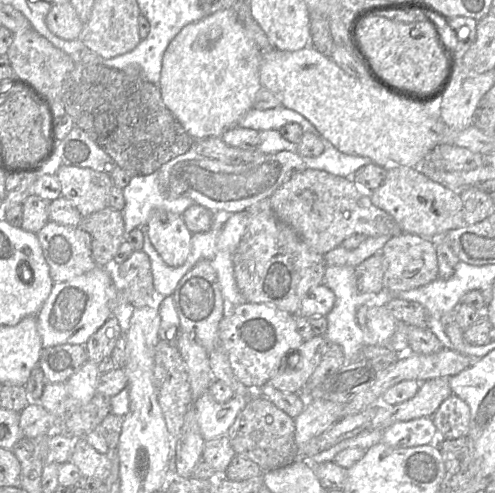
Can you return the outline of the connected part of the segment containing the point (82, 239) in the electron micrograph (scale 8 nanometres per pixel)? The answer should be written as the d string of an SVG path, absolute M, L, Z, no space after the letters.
M48 221L36 236L54 283L69 281L90 272L97 266L92 257L90 235L79 227L65 226Z

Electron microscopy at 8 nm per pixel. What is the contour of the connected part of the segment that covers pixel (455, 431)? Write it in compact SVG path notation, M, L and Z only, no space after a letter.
M451 394L438 407L432 420L440 439L457 439L468 435L470 408L455 394Z

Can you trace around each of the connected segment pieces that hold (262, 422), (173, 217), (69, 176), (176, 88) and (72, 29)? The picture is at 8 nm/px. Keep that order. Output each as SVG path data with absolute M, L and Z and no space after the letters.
M262 395L251 396L229 428L227 437L237 455L255 462L263 472L286 467L299 459L295 442L295 419Z
M153 211L147 224L151 244L170 267L185 263L191 252L191 233L182 216L167 211Z
M56 165L54 174L61 186L61 196L74 204L82 218L108 207L113 187L110 175L66 165Z
M234 8L217 11L207 15L202 19L184 26L181 31L169 43L164 52L162 59L162 70L158 87L161 92L162 100L165 106L173 114L176 120L181 124L187 134L194 140L200 140L207 137L220 137L226 130L237 126L238 121L253 108L253 102L257 92L262 88L259 78L259 66L261 60L261 52L257 45L251 40L241 23L238 21Z
M71 3L53 4L44 18L48 29L61 39L80 39L84 23L79 19Z

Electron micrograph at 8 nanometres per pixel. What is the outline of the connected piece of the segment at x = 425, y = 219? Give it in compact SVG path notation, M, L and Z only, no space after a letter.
M387 167L383 183L370 193L370 200L373 206L392 216L402 232L406 234L436 241L450 230L465 227L459 191L450 190L432 181L416 168Z

